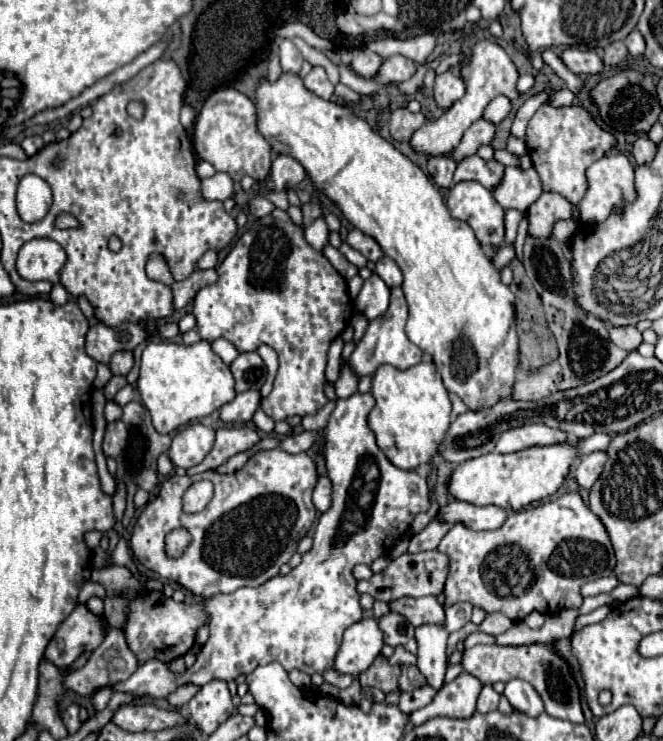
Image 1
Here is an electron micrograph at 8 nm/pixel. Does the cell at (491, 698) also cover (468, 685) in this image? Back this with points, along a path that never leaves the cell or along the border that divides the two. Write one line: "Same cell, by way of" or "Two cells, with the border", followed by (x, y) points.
Two cells, with the border (476, 711), (477, 700), (484, 685)

